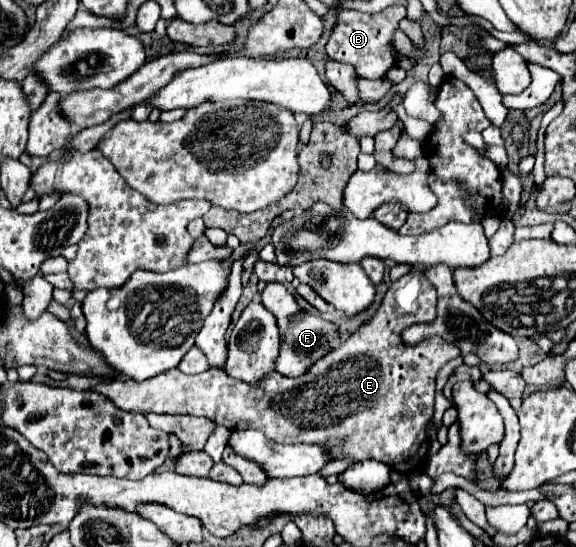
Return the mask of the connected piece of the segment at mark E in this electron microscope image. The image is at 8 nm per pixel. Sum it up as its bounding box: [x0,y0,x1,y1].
[95,270,459,474]

